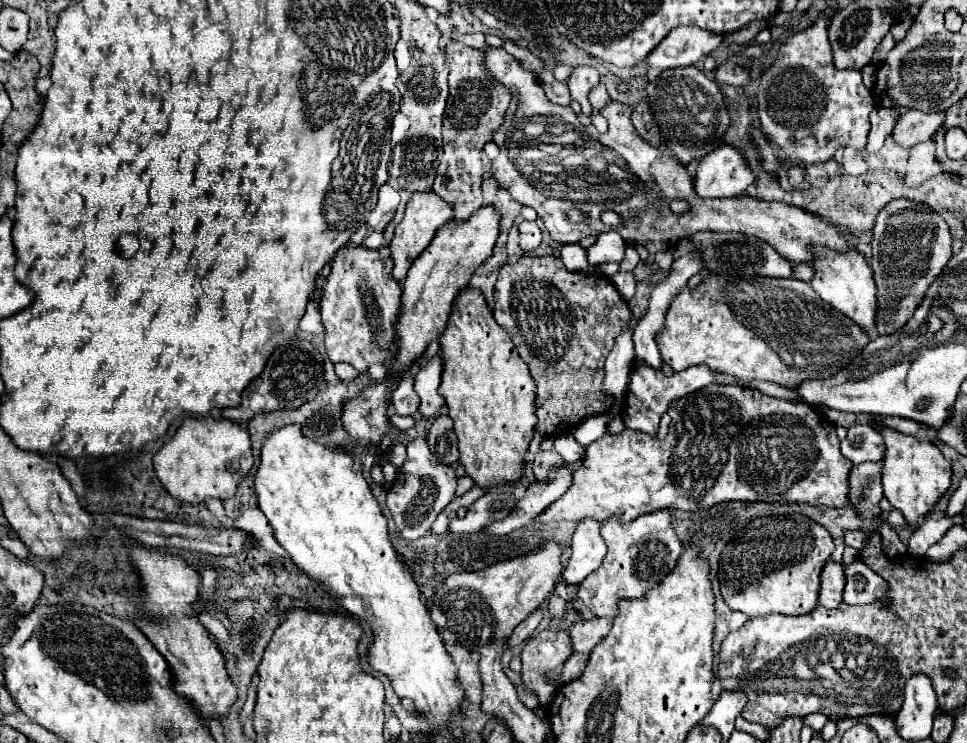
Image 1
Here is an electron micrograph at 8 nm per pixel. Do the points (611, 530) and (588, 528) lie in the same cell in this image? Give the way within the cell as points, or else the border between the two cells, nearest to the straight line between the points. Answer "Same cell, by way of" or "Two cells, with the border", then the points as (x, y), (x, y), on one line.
Two cells, with the border (577, 586), (590, 573), (597, 571), (604, 562), (607, 547), (600, 533), (601, 524)

